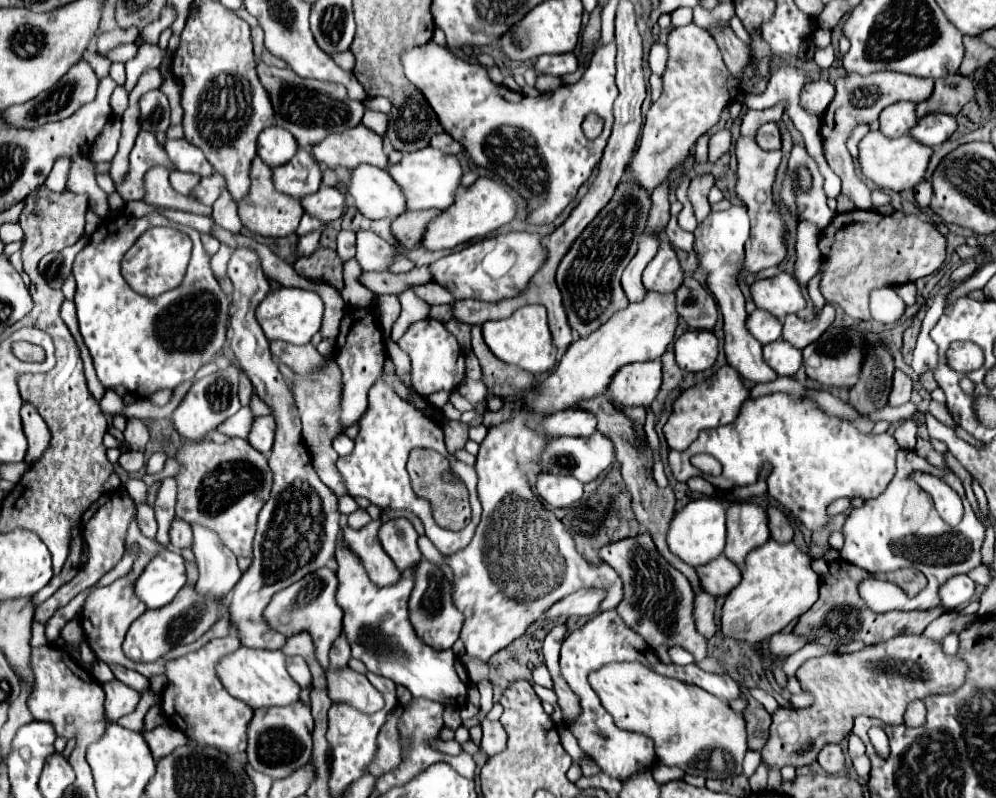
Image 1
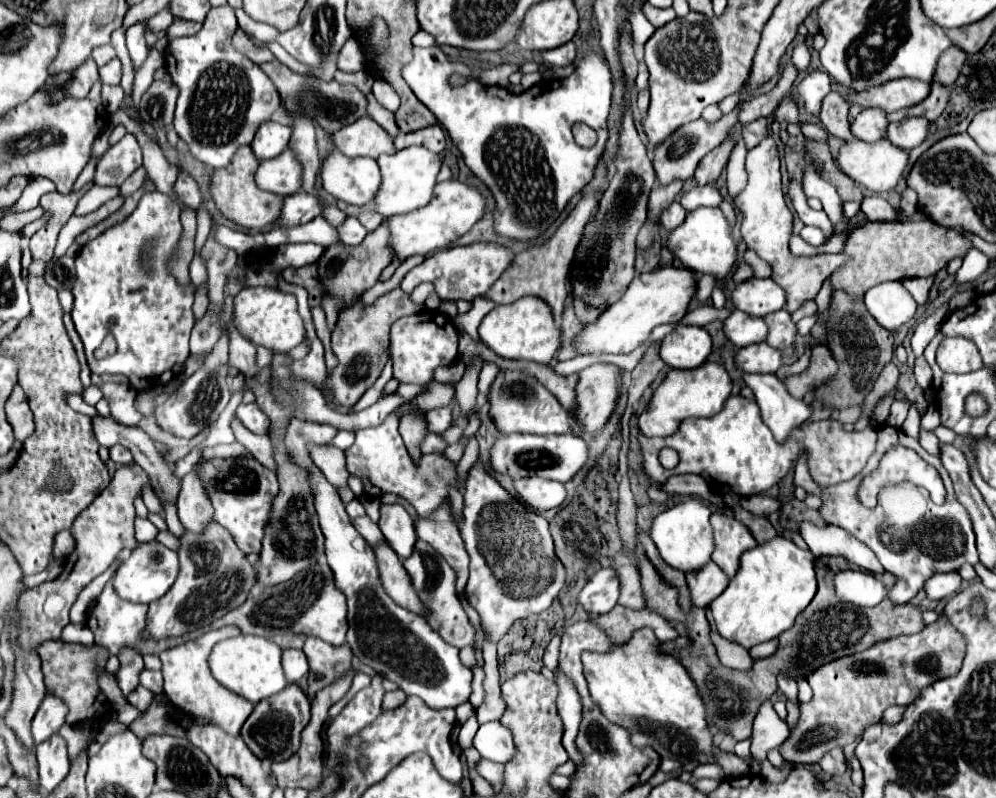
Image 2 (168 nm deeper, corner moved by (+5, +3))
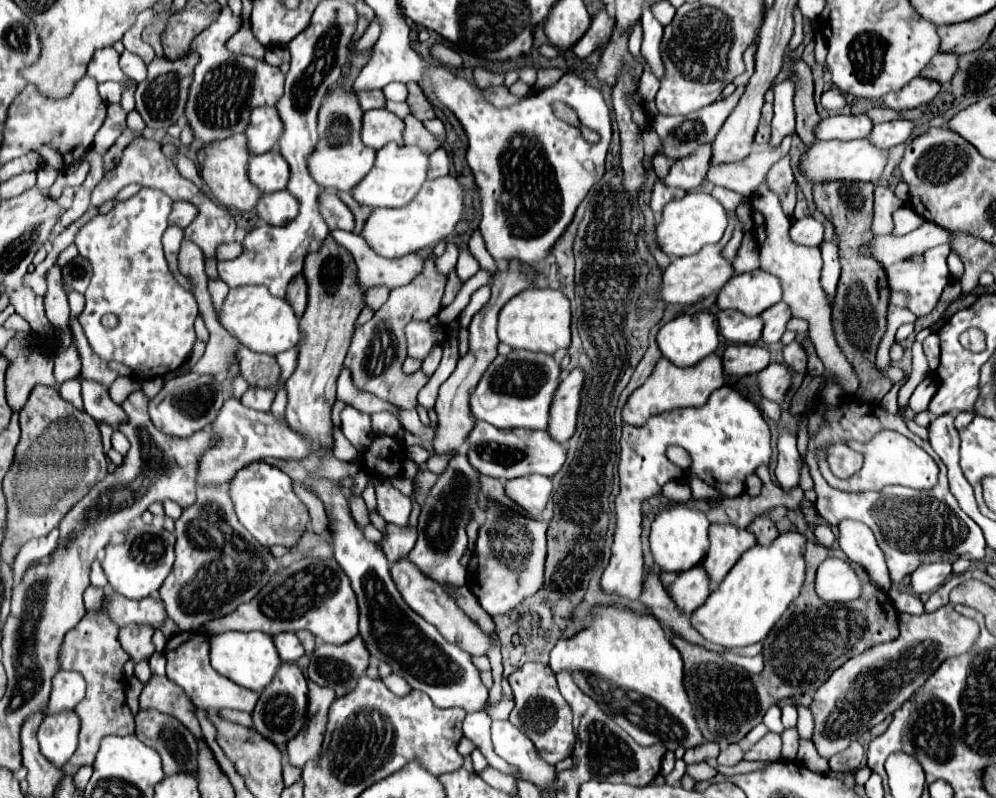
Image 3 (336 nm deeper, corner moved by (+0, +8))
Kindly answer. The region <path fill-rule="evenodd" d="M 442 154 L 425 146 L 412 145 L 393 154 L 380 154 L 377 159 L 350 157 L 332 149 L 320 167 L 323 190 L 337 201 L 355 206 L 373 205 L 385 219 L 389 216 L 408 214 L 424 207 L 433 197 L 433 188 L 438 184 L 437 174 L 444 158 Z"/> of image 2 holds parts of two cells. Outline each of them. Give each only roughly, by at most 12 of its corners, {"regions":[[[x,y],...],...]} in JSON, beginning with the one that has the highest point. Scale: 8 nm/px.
{"regions":[[[412,145],[376,159],[385,219],[424,207],[444,158]],[[332,149],[320,171],[337,201],[373,205],[376,159]]]}

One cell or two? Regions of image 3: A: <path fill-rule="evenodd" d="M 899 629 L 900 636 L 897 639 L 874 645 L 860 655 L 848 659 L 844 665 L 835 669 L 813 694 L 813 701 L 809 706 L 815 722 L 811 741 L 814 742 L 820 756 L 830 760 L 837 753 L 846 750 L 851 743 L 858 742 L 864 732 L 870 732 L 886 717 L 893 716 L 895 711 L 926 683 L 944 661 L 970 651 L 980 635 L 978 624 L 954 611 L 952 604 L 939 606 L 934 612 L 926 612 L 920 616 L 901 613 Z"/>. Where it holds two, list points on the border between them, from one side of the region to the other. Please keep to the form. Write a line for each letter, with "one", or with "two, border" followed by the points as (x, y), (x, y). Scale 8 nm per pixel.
A: one

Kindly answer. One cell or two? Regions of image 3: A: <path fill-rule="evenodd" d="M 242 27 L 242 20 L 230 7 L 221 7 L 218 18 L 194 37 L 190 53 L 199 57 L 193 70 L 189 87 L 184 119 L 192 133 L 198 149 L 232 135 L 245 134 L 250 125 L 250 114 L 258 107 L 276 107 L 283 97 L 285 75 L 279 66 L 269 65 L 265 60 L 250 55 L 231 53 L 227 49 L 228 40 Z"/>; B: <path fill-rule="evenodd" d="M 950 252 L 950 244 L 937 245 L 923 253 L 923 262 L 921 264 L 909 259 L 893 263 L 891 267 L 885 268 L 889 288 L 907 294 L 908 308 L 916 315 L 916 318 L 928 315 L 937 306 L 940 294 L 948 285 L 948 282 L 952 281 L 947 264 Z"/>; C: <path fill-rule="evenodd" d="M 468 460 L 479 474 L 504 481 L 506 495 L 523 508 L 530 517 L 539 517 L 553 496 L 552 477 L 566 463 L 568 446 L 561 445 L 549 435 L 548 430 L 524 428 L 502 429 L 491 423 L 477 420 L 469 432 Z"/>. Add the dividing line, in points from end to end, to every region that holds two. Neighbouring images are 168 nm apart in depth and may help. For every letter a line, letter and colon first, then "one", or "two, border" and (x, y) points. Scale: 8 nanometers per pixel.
A: one
B: one
C: two, border (551, 478), (544, 474), (531, 473), (504, 481)

